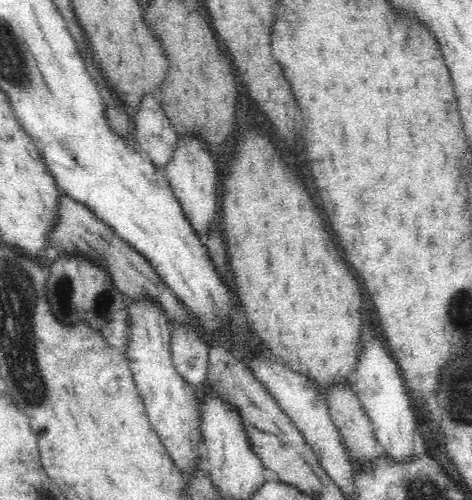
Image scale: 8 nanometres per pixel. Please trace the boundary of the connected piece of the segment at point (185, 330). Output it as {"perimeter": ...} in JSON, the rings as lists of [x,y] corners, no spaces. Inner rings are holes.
{"perimeter":[[[189,322],[171,326],[170,352],[177,373],[192,386],[205,383],[209,366],[207,342]]]}

